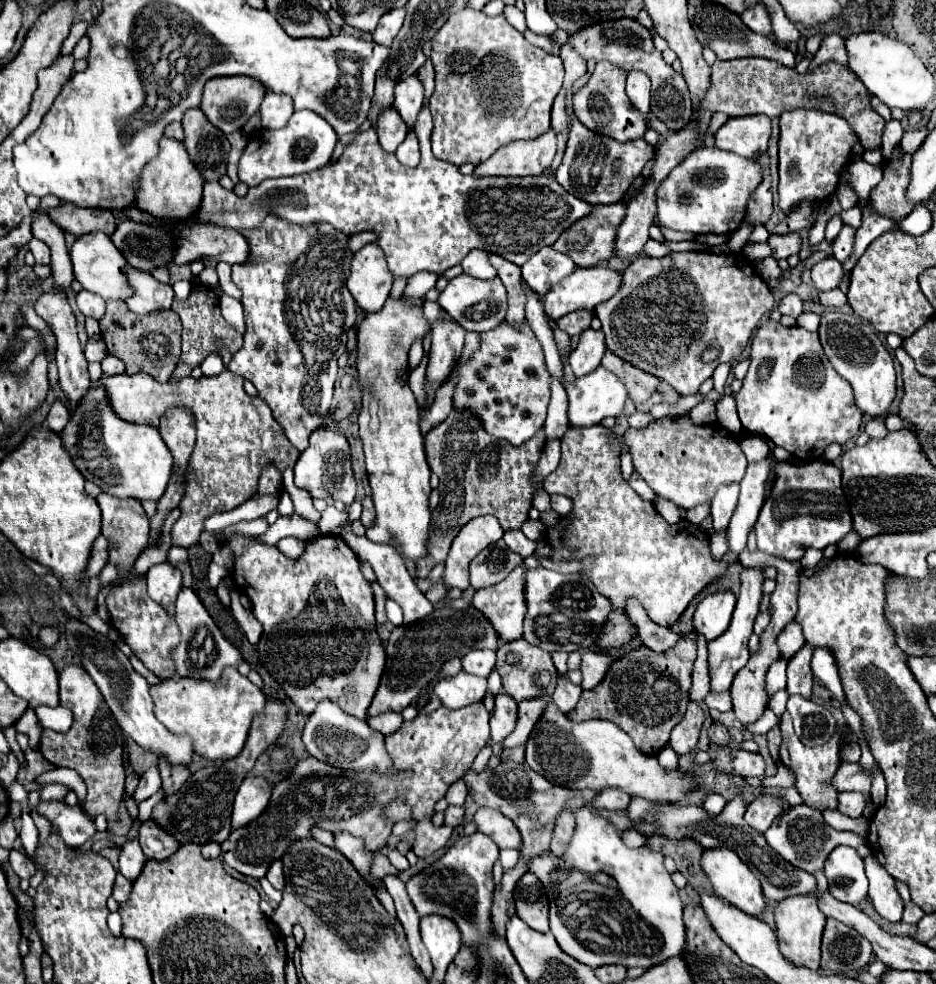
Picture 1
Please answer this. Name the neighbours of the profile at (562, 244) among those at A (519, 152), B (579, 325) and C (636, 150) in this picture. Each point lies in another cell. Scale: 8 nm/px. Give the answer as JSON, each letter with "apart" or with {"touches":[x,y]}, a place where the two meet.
{"A":"apart","B":"apart","C":{"touches":[608,203]}}

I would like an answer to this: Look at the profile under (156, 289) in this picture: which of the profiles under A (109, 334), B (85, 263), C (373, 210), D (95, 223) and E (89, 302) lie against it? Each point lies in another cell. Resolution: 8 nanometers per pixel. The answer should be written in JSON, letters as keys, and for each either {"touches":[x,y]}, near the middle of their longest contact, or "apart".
{"A":{"touches":[143,314]},"B":{"touches":[127,284]},"C":{"touches":[139,269]},"D":"apart","E":"apart"}

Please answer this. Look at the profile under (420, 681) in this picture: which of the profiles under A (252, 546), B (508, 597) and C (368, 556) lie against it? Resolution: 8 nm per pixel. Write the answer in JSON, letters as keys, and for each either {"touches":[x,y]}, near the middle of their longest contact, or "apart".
{"A":{"touches":[379,678]},"B":{"touches":[489,621]},"C":{"touches":[419,618]}}

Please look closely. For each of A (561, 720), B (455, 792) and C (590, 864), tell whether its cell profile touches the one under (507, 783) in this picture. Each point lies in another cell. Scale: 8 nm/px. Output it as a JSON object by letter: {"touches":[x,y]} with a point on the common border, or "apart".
{"A":{"touches":[555,784]},"B":{"touches":[465,785]},"C":{"touches":[586,801]}}

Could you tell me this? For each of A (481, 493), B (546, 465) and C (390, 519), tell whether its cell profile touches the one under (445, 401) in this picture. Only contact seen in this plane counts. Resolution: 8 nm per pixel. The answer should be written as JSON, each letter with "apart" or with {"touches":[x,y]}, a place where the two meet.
{"A":{"touches":[439,422]},"B":"apart","C":{"touches":[419,425]}}

